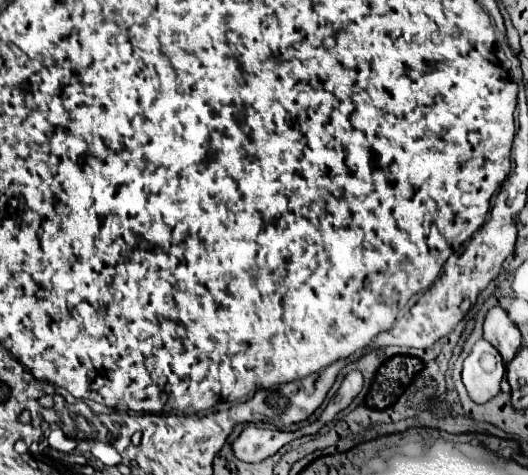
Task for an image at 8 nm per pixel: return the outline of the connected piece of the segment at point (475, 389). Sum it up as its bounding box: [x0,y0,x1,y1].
[462,339,504,403]

